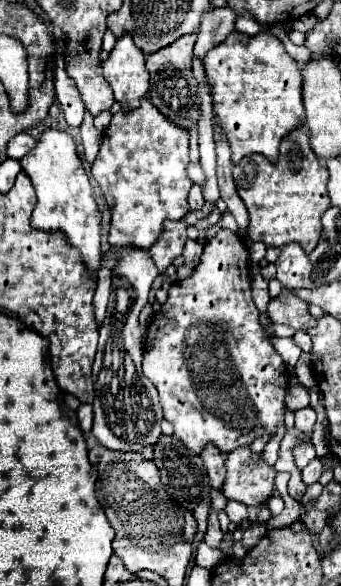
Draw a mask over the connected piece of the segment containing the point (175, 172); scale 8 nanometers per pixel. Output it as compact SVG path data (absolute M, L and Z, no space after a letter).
M142 98L134 112L120 110L112 116L98 158L92 164L92 176L100 184L112 214L108 234L112 246L130 244L150 248L150 244L162 236L162 224L166 220L182 220L182 216L190 212L188 192L192 180L186 176L186 166L190 162L186 160L188 138L188 132L170 124L148 98Z

